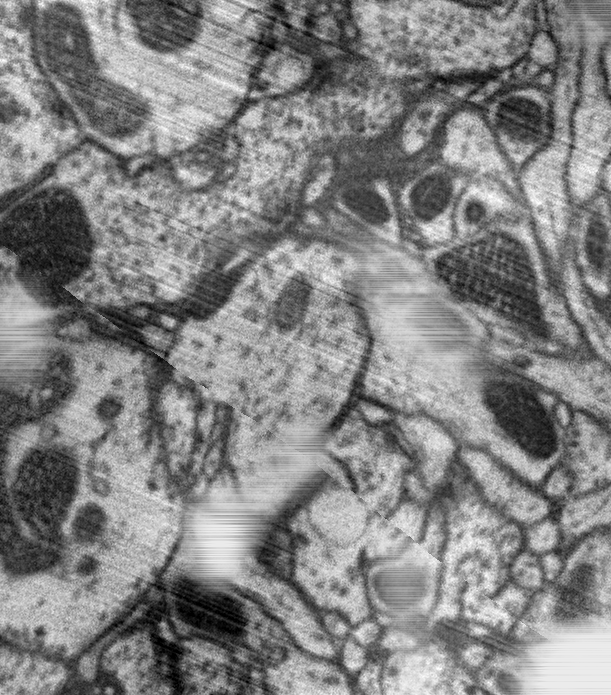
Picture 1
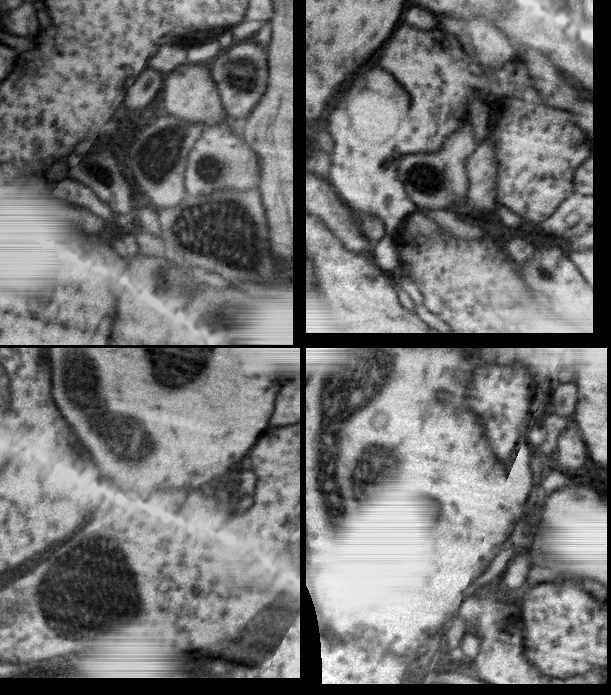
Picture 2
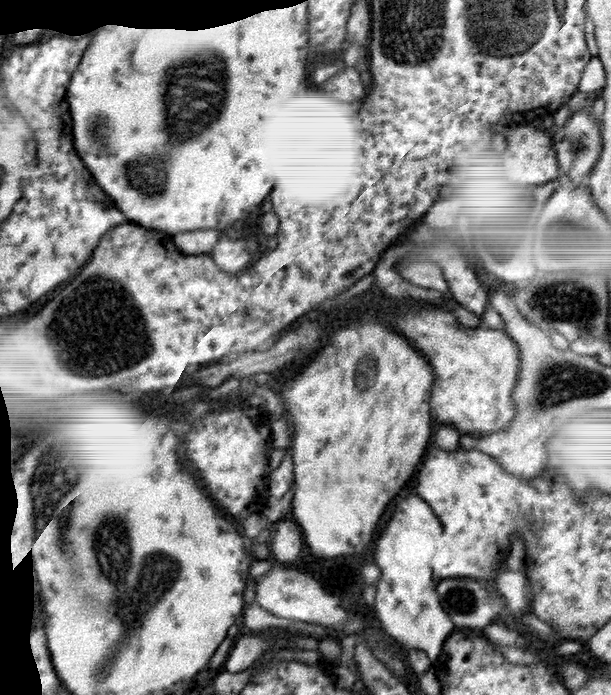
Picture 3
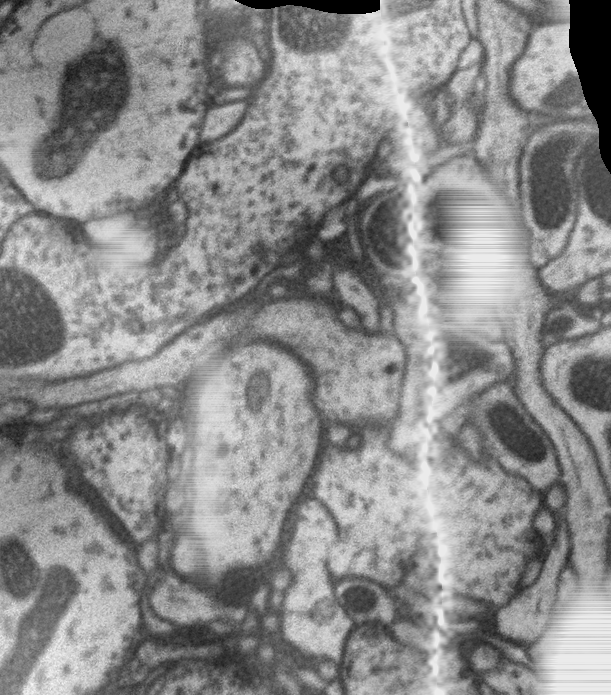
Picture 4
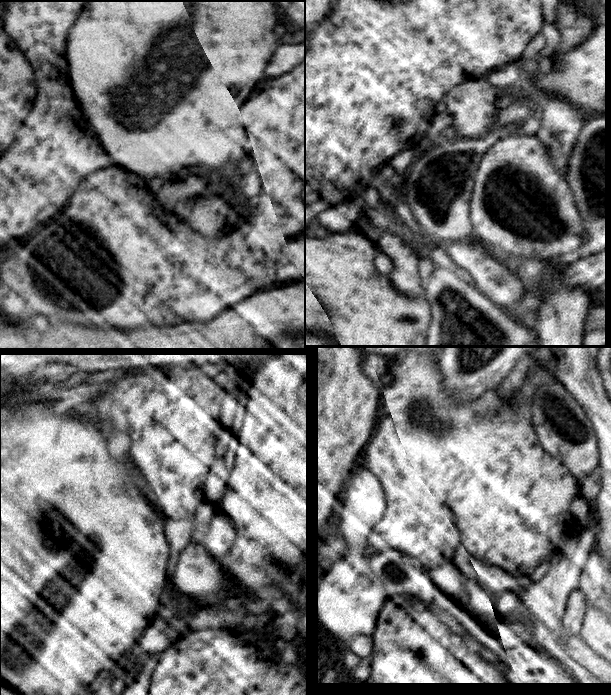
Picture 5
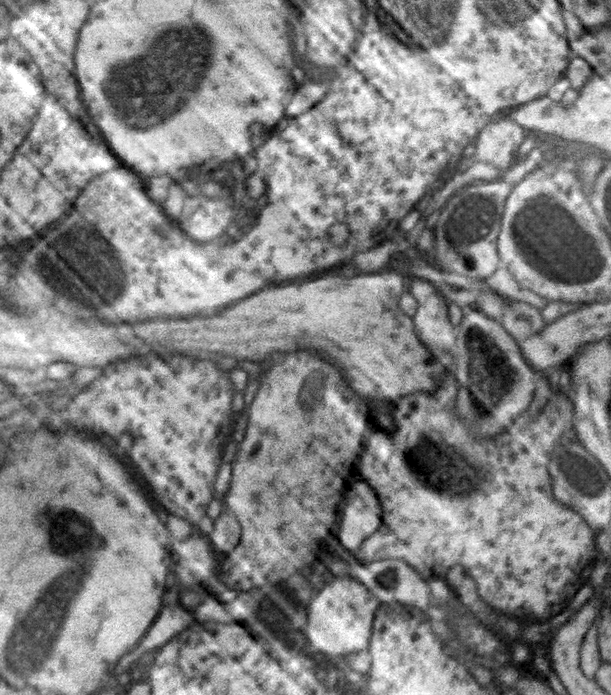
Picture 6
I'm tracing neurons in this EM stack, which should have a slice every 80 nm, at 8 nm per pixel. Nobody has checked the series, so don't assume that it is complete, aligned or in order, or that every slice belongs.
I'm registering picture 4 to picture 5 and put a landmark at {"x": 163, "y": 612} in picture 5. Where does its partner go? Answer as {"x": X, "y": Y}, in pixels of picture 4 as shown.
{"x": 141, "y": 643}

